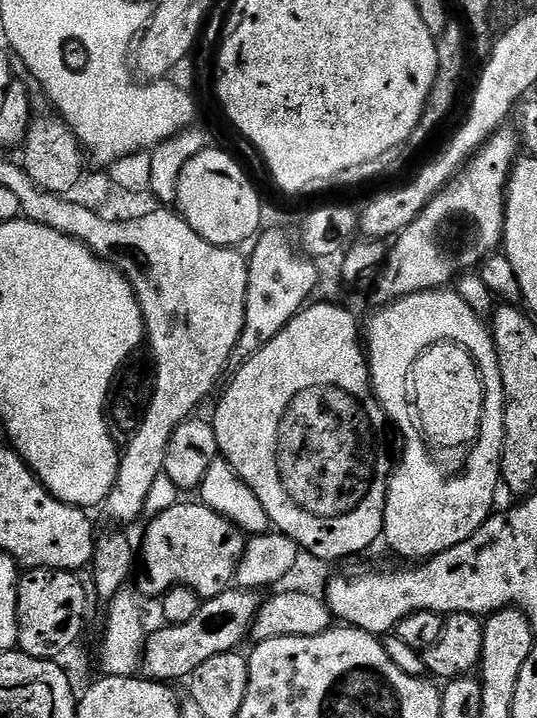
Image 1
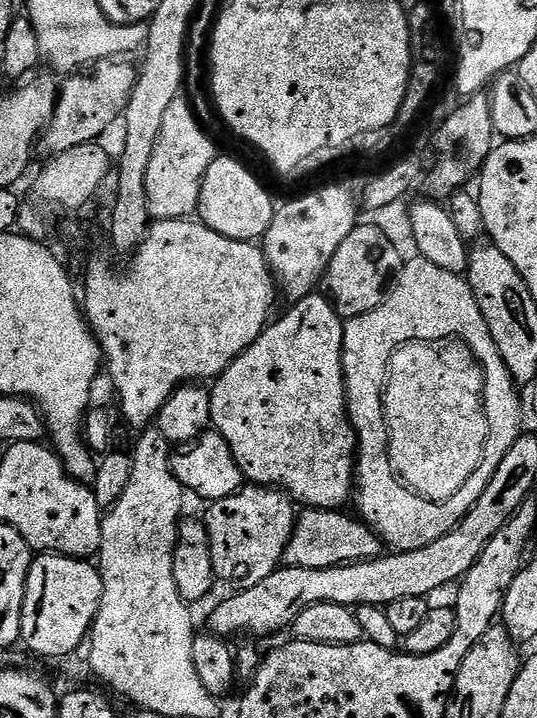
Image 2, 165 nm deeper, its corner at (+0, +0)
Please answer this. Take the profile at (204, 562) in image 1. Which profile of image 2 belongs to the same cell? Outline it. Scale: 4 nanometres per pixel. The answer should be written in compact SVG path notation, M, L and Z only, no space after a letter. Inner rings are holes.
M244 486L226 498L211 501L207 508L208 516L203 521L217 581L229 580L240 584L236 586L241 589L253 588L281 567L298 515L297 505L287 492L267 486Z

